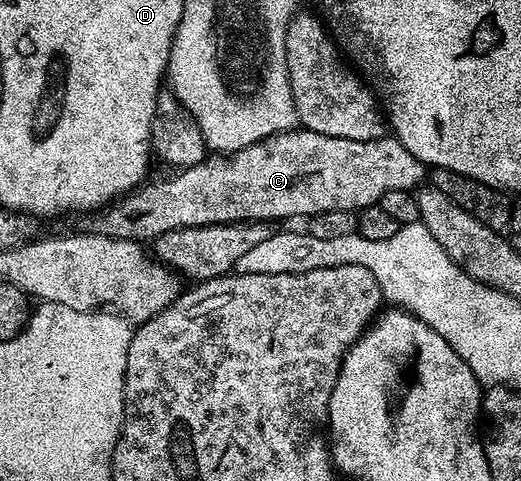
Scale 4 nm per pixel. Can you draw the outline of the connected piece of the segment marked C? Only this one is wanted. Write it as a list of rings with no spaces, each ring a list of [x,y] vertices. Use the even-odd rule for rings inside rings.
[[[297,127],[295,129],[287,129],[284,133],[276,133],[264,141],[254,143],[250,147],[242,147],[238,151],[227,155],[205,156],[204,160],[197,163],[197,165],[191,165],[189,169],[181,169],[173,172],[173,174],[173,177],[168,177],[165,181],[149,180],[147,183],[141,183],[137,185],[135,189],[131,189],[130,192],[124,194],[124,196],[116,198],[111,205],[105,205],[103,209],[95,214],[95,232],[101,233],[106,237],[121,237],[127,241],[148,243],[160,237],[166,231],[185,229],[186,227],[234,225],[242,221],[267,221],[269,223],[277,223],[276,221],[284,221],[287,217],[304,217],[303,219],[311,219],[314,215],[325,213],[326,211],[342,211],[343,209],[359,211],[367,205],[379,203],[379,201],[383,199],[386,191],[402,191],[403,189],[412,191],[417,187],[423,186],[426,181],[426,166],[414,155],[410,155],[410,151],[406,151],[406,147],[402,147],[402,143],[392,135],[385,135],[378,139],[370,139],[369,141],[359,141],[358,139],[338,139],[330,135],[318,135],[318,131],[310,131],[303,127]]]

